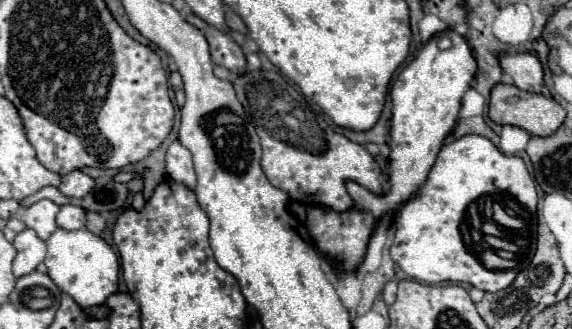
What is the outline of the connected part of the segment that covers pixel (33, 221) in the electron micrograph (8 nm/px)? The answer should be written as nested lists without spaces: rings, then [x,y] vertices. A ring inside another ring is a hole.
[[[40,200],[36,204],[32,204],[30,208],[26,208],[22,212],[22,222],[32,228],[42,240],[48,240],[50,234],[58,228],[56,226],[56,214],[58,214],[58,208],[54,202],[50,200]]]

